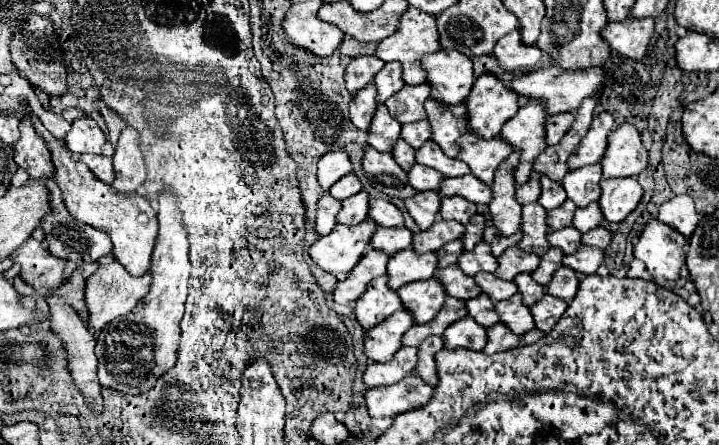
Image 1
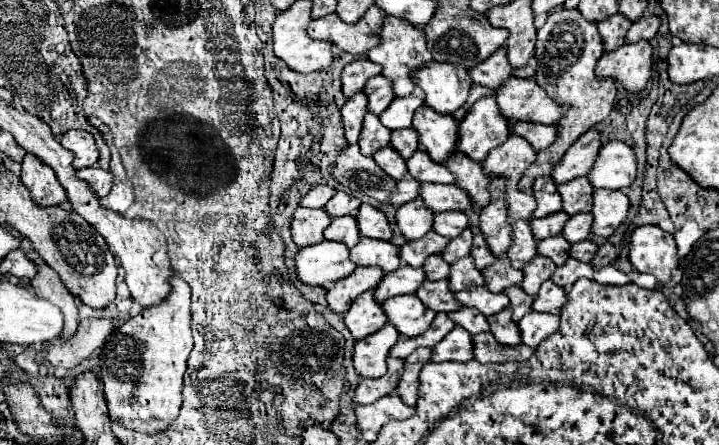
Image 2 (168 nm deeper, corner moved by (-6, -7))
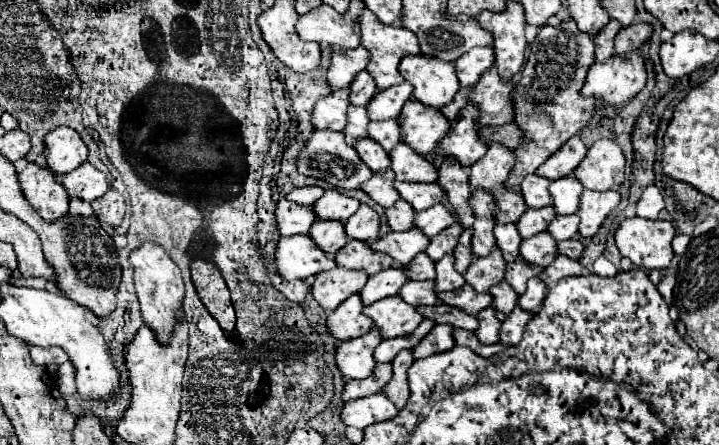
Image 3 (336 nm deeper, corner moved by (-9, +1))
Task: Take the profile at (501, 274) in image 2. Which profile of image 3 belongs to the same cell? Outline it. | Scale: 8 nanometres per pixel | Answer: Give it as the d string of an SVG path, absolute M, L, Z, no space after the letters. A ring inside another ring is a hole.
M494 248L488 256L476 258L470 262L468 270L464 272L464 280L476 292L486 292L490 286L504 280L504 266L506 266L506 262L502 260L502 252L498 252L498 248Z

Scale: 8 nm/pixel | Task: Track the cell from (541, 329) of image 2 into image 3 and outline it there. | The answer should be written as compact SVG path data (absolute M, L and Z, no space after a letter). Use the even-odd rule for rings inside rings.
M514 308L508 318L502 322L502 328L500 328L500 334L498 334L498 342L500 344L510 344L510 346L516 346L518 340L522 340L522 332L526 328L526 322L530 320L530 312L522 312L522 308Z

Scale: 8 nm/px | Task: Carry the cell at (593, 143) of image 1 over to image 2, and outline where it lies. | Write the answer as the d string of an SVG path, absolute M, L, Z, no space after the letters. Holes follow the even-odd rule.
M591 128L567 150L567 156L563 156L559 166L555 166L555 172L551 174L553 180L557 184L563 184L573 178L587 176L587 172L591 172L597 160L599 150L601 150L601 134L595 128Z

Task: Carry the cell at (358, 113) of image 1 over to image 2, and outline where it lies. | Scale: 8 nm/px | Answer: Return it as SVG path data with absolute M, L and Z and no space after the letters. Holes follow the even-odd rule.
M357 92L343 106L343 126L345 126L347 142L355 144L359 140L365 114L367 114L367 94L365 92Z

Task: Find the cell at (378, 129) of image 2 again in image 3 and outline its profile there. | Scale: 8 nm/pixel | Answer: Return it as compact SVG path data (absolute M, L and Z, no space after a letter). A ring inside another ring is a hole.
M350 106L348 108L348 120L346 120L346 128L342 130L346 144L354 144L354 140L360 140L366 136L366 124L370 122L370 118L366 116L366 108L364 106Z

